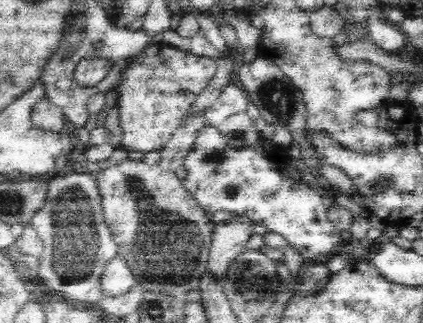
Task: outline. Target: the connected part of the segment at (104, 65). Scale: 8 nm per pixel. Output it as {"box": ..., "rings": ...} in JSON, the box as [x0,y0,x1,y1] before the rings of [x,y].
{"box":[73,41,216,157],"rings":[[[151,41],[139,54],[133,54],[133,58],[127,58],[123,64],[114,64],[108,58],[84,58],[77,63],[73,82],[83,88],[97,86],[115,65],[119,67],[117,70],[118,80],[113,93],[109,96],[109,103],[115,104],[117,113],[119,113],[120,147],[127,150],[129,154],[135,154],[138,157],[143,156],[146,152],[161,152],[165,148],[173,133],[184,124],[184,120],[199,93],[208,87],[216,73],[216,64],[210,57],[191,54],[164,42],[154,43]]]}

